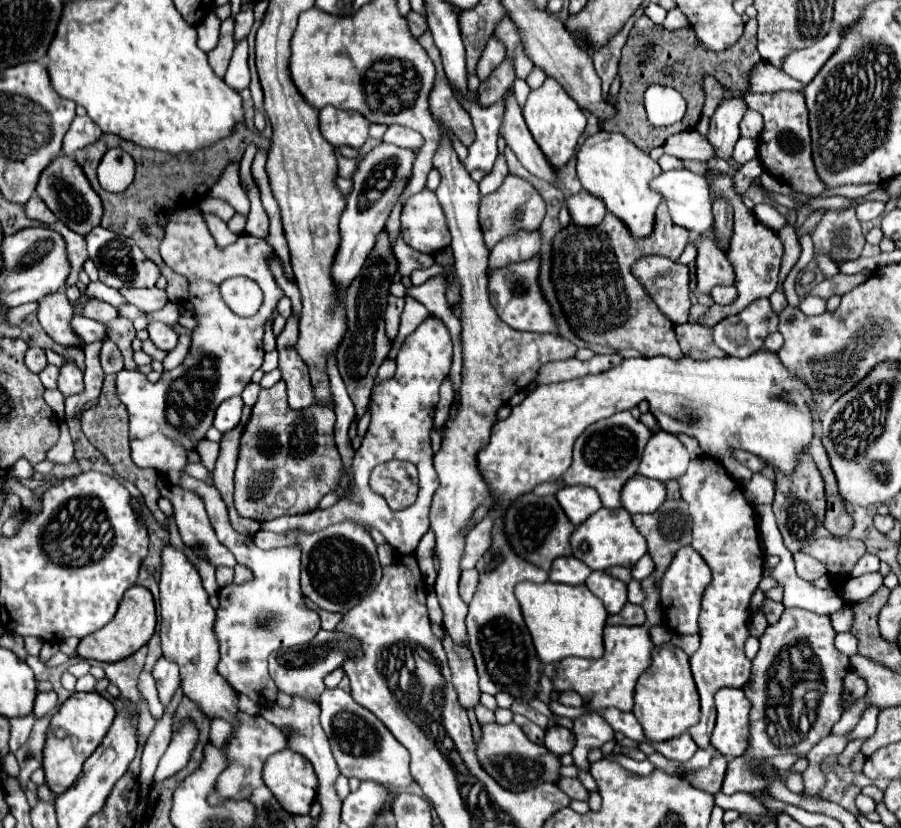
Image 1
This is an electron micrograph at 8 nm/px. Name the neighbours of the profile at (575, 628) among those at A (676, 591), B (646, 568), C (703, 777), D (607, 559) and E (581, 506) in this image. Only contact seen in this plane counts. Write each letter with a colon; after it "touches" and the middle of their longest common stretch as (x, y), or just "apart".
A: apart
B: apart
C: apart
D: apart
E: apart

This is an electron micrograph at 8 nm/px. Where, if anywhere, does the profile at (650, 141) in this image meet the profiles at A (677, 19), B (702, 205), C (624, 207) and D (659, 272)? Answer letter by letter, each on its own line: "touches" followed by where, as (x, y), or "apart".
A: touches (675, 29)
B: apart
C: touches (626, 138)
D: apart

